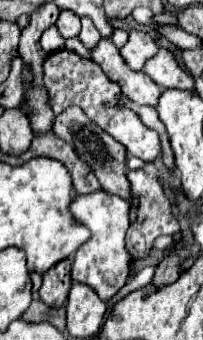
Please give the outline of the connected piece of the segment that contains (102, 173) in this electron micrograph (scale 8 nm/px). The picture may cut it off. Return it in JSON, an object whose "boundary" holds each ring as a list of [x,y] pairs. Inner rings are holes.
{"boundary":[[[70,106],[64,112],[60,112],[60,116],[54,118],[52,132],[56,132],[56,136],[60,136],[62,140],[68,140],[68,144],[76,148],[76,154],[80,156],[80,160],[84,160],[92,168],[92,172],[96,174],[98,182],[106,192],[116,194],[124,200],[130,198],[128,196],[130,182],[126,178],[126,148],[120,142],[116,142],[112,136],[108,136],[104,130],[100,130],[96,124],[92,124],[92,120],[88,120],[88,116],[80,108]]]}

